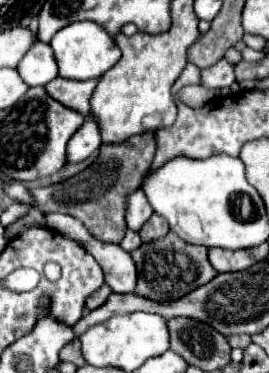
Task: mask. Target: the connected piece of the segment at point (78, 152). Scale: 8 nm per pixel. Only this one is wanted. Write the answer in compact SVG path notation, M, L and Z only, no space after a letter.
M90 117L68 141L66 161L68 163L80 163L80 161L88 159L98 147L100 147L100 131L96 127L96 121Z

